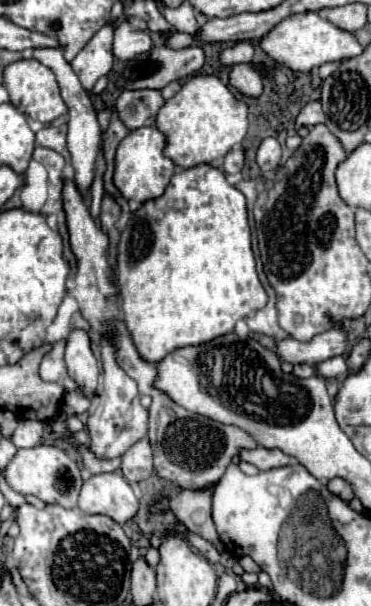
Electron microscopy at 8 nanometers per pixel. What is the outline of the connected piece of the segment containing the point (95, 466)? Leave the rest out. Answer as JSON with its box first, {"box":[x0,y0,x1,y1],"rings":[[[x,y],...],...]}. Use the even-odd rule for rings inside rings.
{"box":[75,445,121,473],"rings":[[[77,445],[75,447],[77,453],[81,455],[83,459],[83,465],[93,473],[107,473],[107,471],[117,471],[119,465],[121,465],[121,459],[115,457],[115,459],[103,459],[103,457],[95,457],[95,453],[91,453],[91,449],[87,445]]]}

